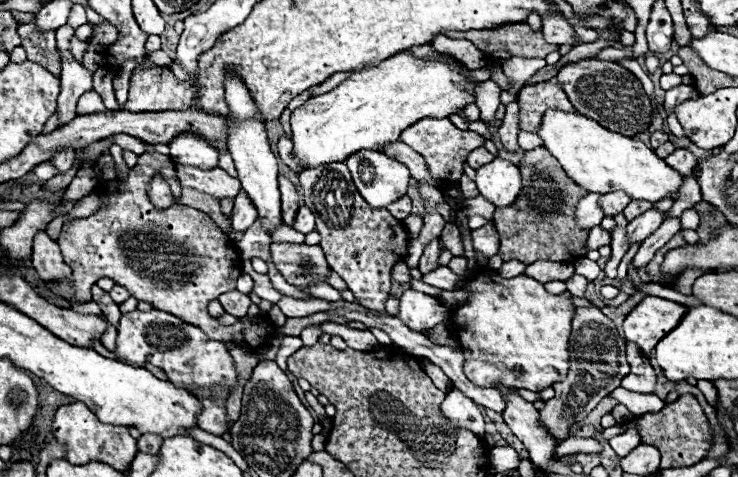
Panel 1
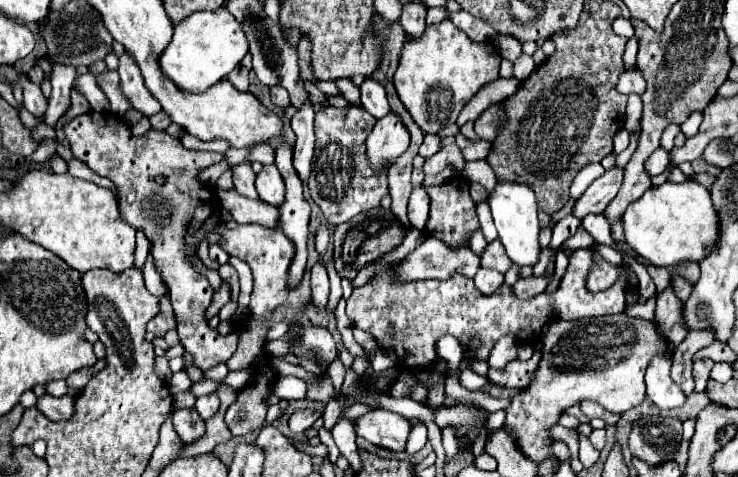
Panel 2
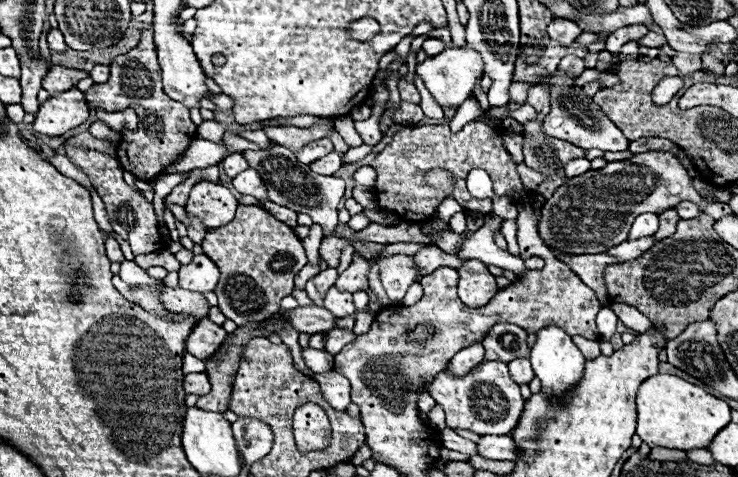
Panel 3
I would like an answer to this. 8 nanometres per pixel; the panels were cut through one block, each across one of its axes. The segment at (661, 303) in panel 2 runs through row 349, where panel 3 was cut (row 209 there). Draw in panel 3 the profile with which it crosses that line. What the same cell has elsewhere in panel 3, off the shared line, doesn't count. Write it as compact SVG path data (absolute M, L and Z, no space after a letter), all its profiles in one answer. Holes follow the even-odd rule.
M670 208L670 210L666 210L666 212L660 212L660 228L658 228L658 232L654 234L656 240L664 240L664 238L670 236L672 232L676 232L678 220L680 220L680 216L676 214L674 208Z

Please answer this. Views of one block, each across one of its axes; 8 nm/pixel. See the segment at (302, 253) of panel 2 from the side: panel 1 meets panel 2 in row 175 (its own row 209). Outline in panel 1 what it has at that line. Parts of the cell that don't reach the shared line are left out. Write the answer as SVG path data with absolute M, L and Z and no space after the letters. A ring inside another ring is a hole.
M278 176L278 182L280 182L280 192L282 192L282 220L284 224L292 226L294 216L298 212L298 194L296 194L294 184L286 180L284 176Z

